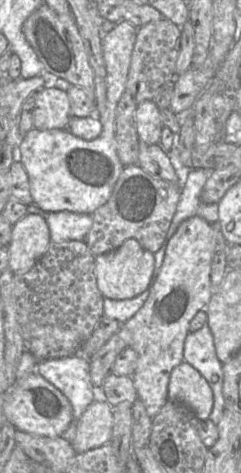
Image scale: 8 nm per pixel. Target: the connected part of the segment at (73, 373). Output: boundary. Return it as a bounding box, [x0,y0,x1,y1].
[36,354,103,443]

